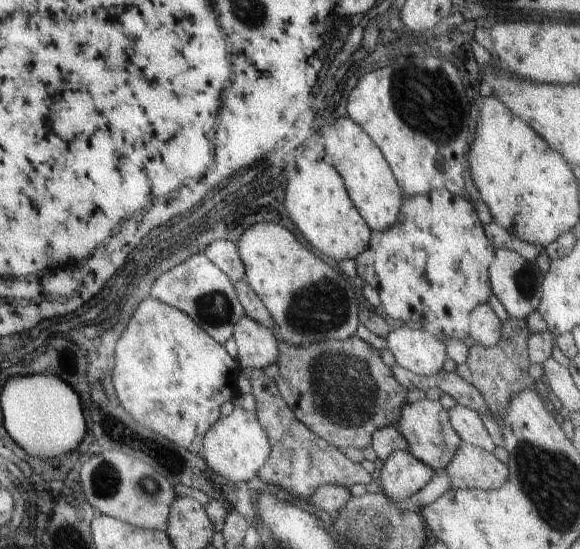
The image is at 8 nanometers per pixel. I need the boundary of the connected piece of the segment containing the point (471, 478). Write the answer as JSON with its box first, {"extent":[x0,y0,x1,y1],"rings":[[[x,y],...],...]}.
{"extent":[443,443,508,490],"rings":[[[460,443],[443,469],[451,488],[494,490],[508,478],[507,466],[490,451],[468,443]]]}

